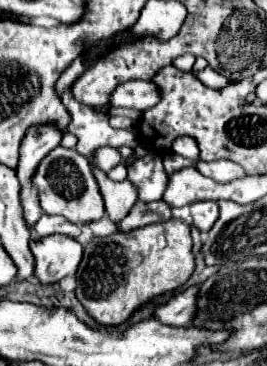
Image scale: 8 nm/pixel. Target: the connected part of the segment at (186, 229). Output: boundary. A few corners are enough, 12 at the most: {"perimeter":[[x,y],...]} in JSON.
{"perimeter":[[172,217],[94,237],[76,297],[120,325],[182,287],[190,225]]}

